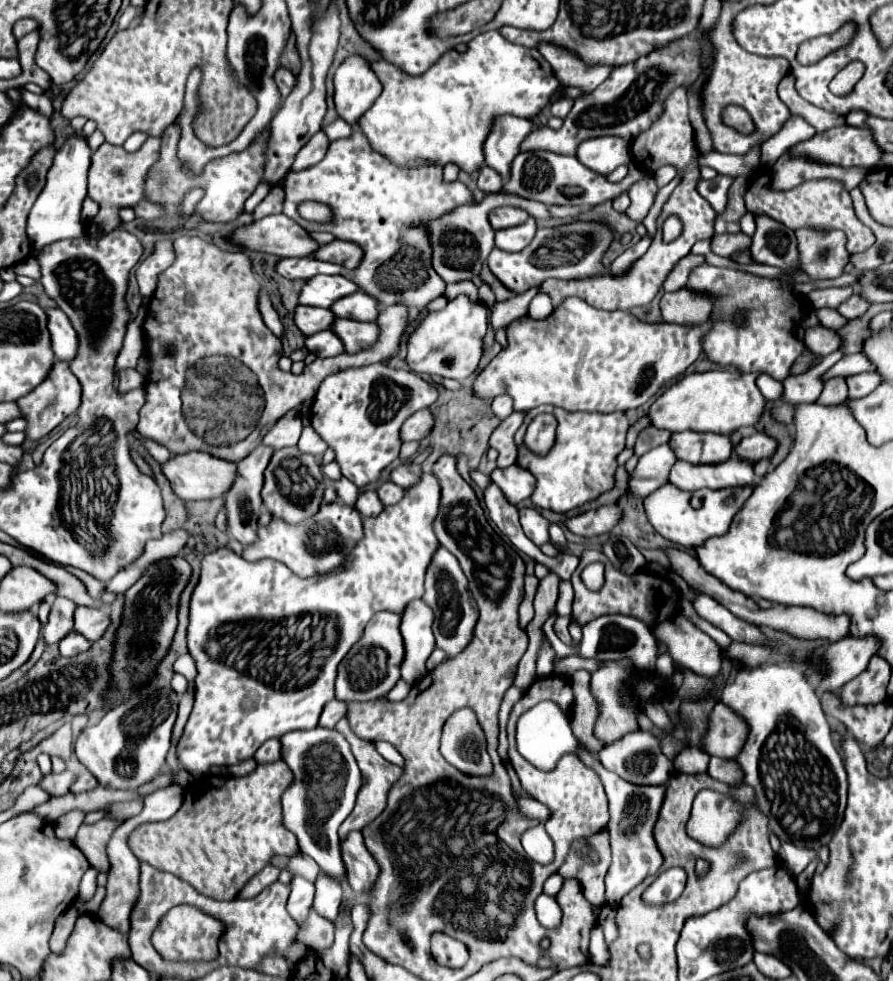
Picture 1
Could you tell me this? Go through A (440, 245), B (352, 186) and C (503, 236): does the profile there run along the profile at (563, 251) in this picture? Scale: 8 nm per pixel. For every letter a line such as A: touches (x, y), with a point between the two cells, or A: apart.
A: touches (489, 254)
B: apart
C: touches (518, 250)

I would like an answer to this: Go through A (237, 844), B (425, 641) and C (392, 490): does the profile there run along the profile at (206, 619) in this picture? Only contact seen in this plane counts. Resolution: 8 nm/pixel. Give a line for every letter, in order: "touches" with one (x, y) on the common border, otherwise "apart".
A: touches (202, 776)
B: touches (409, 603)
C: touches (399, 501)

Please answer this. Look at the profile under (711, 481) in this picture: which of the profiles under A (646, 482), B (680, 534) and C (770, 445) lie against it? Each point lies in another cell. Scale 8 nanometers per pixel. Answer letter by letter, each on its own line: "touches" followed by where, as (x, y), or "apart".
A: touches (670, 470)
B: touches (706, 487)
C: touches (743, 459)

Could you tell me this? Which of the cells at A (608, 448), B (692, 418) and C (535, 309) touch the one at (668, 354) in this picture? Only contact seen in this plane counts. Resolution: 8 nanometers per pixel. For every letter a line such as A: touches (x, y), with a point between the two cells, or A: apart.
A: touches (594, 411)
B: touches (677, 379)
C: touches (540, 318)

